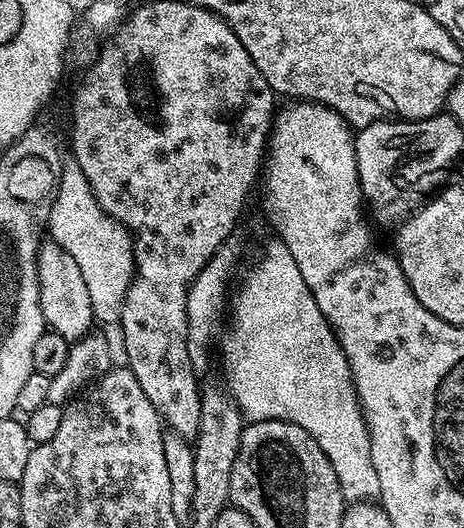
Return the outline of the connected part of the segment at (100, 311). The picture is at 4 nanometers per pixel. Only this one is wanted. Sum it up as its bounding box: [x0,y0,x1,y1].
[47,165,135,323]

